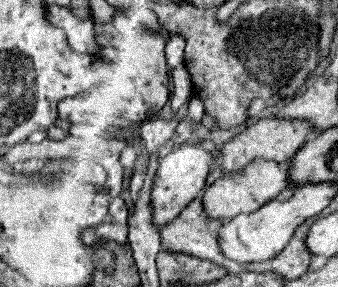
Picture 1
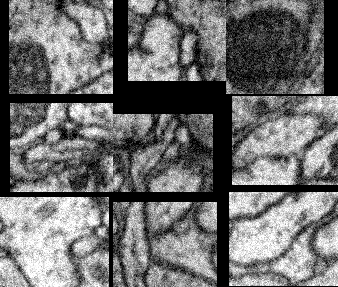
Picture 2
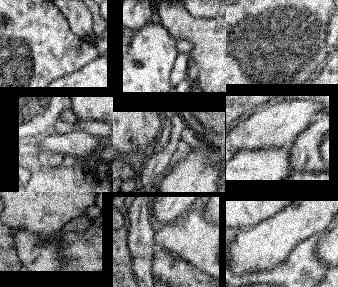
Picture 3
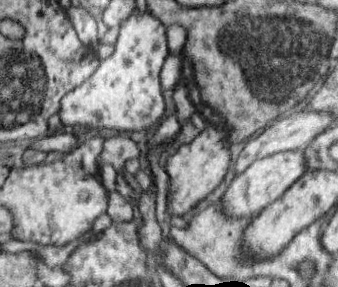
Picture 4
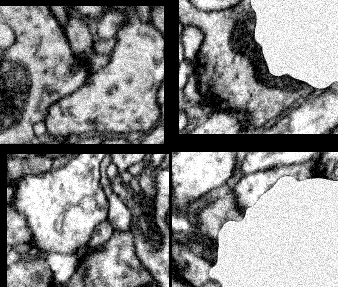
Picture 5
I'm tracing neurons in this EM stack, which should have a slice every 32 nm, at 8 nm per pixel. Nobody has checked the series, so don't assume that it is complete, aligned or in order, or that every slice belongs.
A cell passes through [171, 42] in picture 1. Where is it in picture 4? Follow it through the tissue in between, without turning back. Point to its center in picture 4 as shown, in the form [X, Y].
[170, 75]

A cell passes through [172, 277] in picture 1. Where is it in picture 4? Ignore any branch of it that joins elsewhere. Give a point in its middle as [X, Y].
[191, 272]

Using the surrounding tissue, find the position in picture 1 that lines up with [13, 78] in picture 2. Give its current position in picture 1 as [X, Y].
[2, 87]

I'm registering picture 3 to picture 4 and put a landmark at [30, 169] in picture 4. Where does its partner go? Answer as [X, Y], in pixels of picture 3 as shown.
[52, 171]

